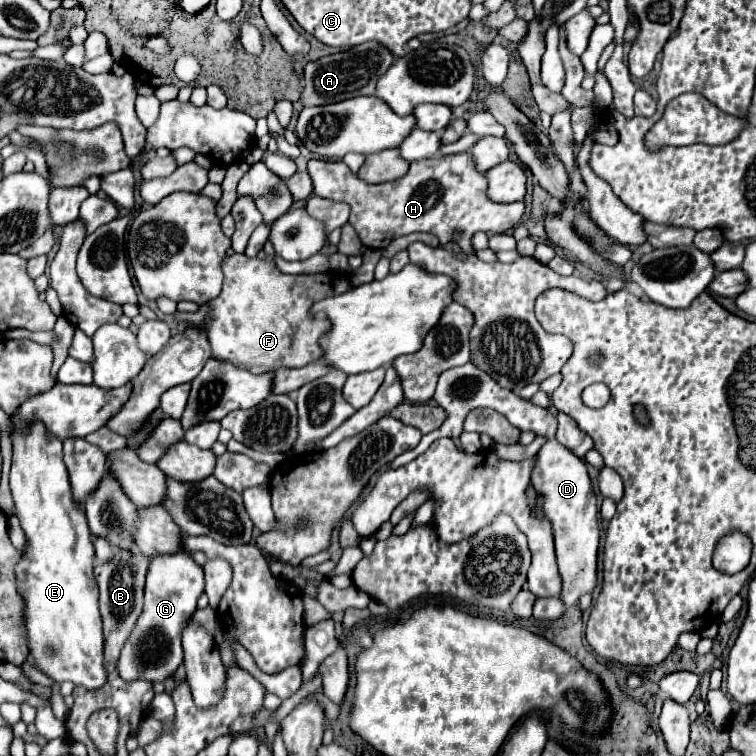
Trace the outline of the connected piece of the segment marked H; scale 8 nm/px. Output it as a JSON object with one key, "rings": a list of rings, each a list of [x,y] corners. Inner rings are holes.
{"rings":[[[468,152],[412,162],[402,178],[382,184],[362,182],[342,160],[310,160],[308,174],[316,196],[350,204],[350,224],[358,232],[360,240],[374,250],[382,250],[394,238],[412,232],[430,232],[440,240],[440,246],[444,246],[452,238],[452,232],[462,232],[458,246],[466,256],[470,256],[474,254],[472,236],[476,232],[504,234],[514,230],[524,214],[524,202],[494,204],[486,198],[486,176],[474,170],[474,162]]]}

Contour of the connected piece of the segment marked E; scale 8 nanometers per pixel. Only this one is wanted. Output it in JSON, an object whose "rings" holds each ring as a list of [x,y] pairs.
{"rings":[[[40,422],[30,426],[30,432],[16,432],[12,436],[14,460],[10,470],[10,490],[16,506],[16,516],[26,534],[26,546],[18,560],[14,574],[18,594],[24,600],[24,628],[28,650],[34,666],[54,682],[82,684],[88,690],[96,690],[106,682],[106,670],[102,666],[104,638],[102,618],[98,612],[98,584],[94,578],[94,546],[88,530],[84,508],[74,502],[66,466],[62,462],[62,442],[50,434]]]}

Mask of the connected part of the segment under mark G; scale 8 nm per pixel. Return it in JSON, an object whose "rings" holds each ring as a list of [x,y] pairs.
{"rings":[[[188,552],[158,556],[150,562],[144,584],[144,610],[126,640],[120,658],[118,674],[126,682],[146,680],[164,682],[182,664],[182,632],[196,610],[196,600],[204,592],[204,572]]]}

